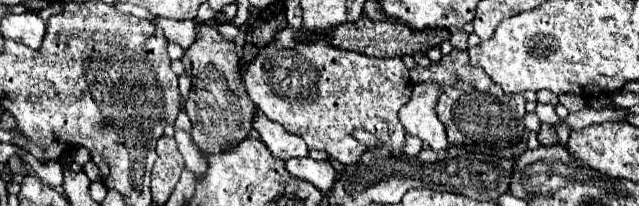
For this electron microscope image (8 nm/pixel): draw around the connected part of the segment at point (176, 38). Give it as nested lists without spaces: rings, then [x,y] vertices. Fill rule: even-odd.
[[[159,17],[159,19],[155,19],[155,27],[163,29],[167,39],[171,43],[181,45],[183,49],[187,49],[195,39],[195,23],[193,23],[193,19],[181,19],[179,21],[179,19],[163,19],[163,17]]]

